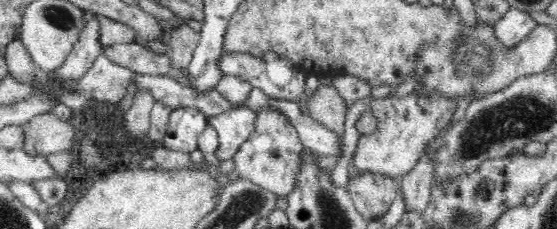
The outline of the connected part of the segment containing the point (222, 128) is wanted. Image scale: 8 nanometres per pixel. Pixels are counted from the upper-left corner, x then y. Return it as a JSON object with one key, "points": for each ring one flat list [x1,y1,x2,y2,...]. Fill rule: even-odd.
{"points":[[249,105,243,107,230,108,226,114,219,114,209,117,215,125,218,133,218,142,215,152,212,152,219,161,233,158,233,154,239,150,243,140,248,140,254,128,256,119,255,110]]}

